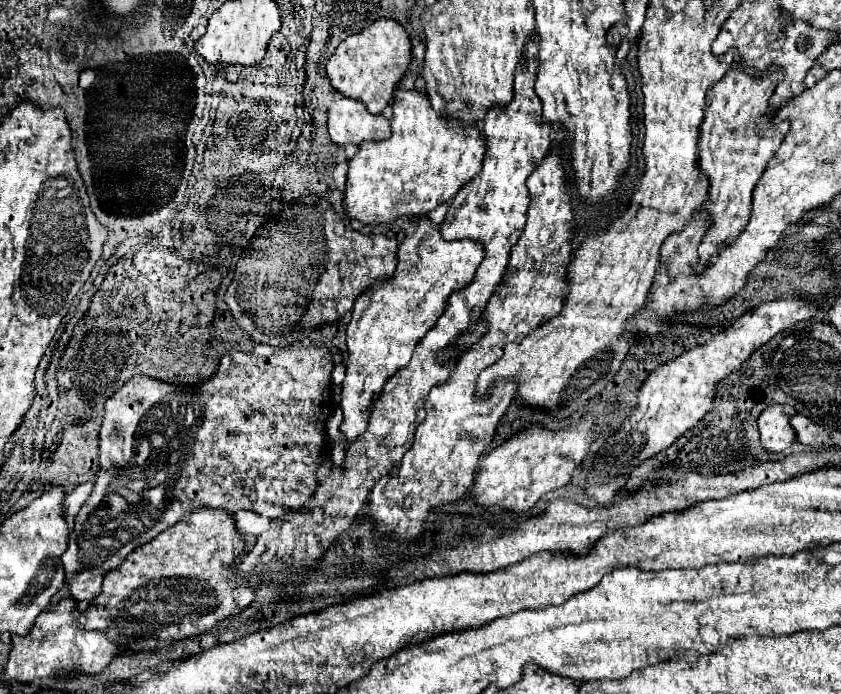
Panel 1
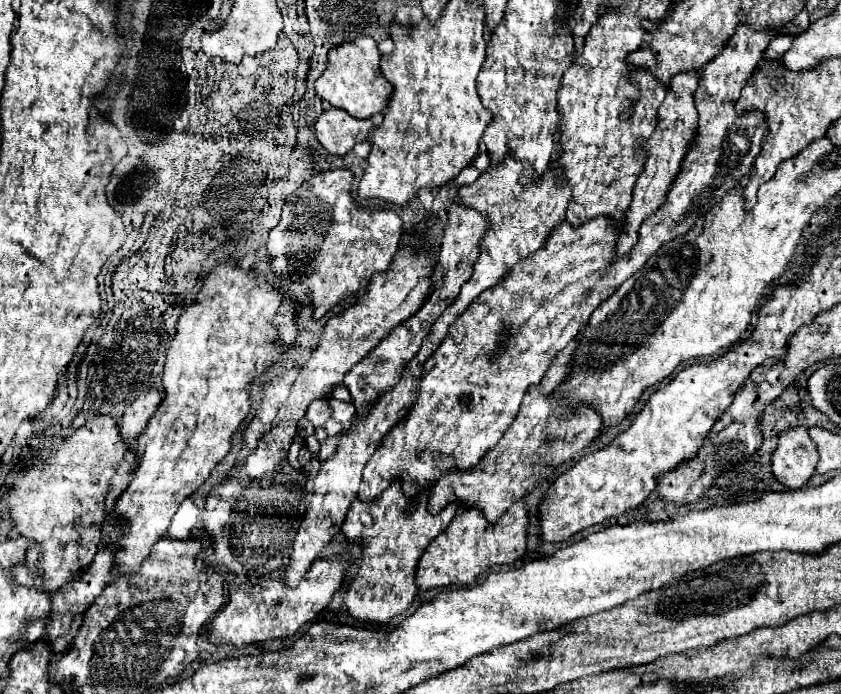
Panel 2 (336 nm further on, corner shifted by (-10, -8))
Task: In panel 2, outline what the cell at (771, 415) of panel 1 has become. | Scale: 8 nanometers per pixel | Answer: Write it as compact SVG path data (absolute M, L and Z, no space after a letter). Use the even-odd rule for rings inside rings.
M792 428L780 434L778 448L772 454L772 474L786 488L804 486L818 462L816 446L812 444L806 428Z

